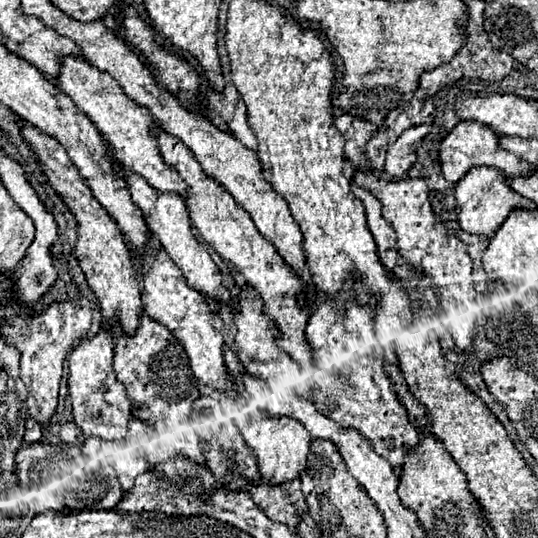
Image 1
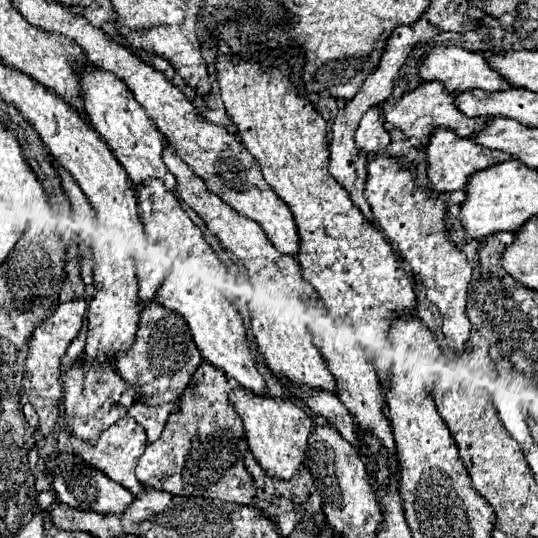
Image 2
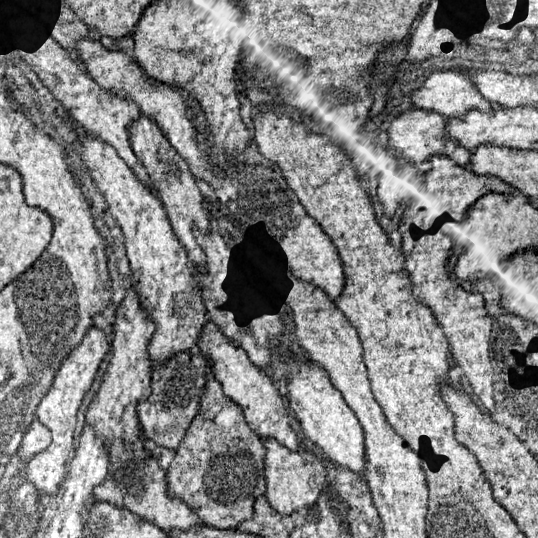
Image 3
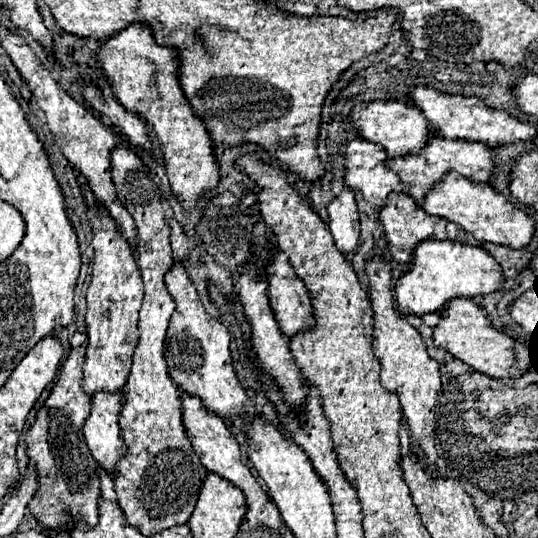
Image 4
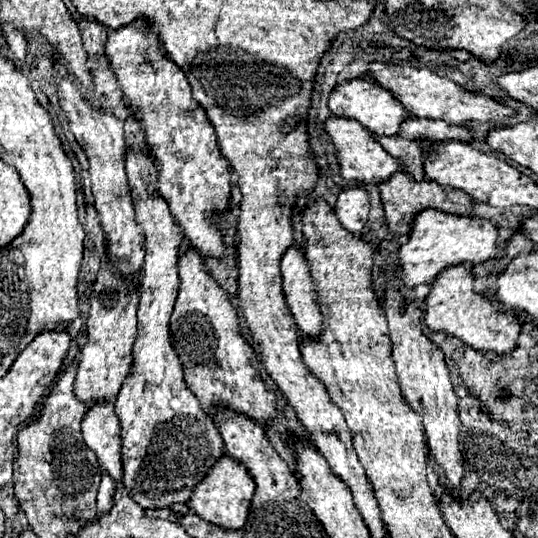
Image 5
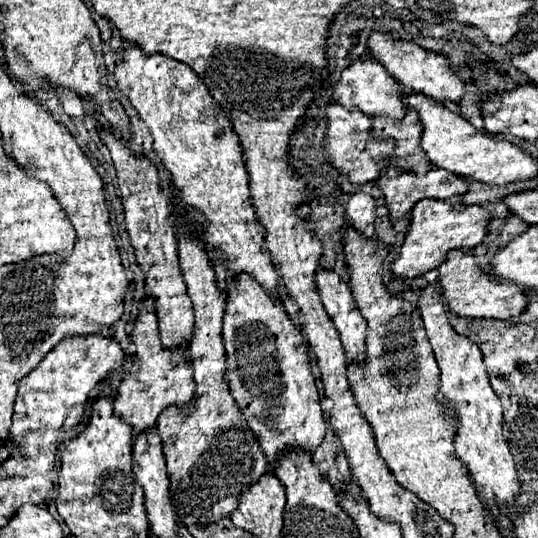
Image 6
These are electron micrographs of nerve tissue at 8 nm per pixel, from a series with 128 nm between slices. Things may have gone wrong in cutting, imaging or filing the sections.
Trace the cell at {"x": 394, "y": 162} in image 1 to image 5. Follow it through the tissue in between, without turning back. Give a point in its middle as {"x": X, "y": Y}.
{"x": 353, "y": 205}

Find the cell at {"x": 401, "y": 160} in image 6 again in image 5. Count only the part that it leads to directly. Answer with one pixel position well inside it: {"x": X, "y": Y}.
{"x": 406, "y": 151}

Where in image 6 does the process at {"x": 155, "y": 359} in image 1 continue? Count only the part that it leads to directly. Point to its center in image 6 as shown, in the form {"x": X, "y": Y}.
{"x": 148, "y": 459}

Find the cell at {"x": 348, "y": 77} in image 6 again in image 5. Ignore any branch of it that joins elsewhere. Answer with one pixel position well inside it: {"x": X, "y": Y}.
{"x": 369, "y": 103}

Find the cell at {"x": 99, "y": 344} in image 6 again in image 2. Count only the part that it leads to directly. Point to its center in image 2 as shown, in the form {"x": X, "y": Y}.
{"x": 42, "y": 378}

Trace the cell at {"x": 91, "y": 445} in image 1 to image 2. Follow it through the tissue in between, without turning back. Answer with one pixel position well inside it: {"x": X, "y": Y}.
{"x": 118, "y": 452}

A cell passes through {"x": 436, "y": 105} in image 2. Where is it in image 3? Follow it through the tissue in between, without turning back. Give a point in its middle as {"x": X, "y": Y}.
{"x": 417, "y": 134}

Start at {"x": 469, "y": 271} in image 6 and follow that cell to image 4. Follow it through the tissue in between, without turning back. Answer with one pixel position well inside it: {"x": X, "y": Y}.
{"x": 464, "y": 329}

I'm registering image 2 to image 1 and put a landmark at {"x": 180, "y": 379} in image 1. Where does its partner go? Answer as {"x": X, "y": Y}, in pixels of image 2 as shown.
{"x": 181, "y": 347}

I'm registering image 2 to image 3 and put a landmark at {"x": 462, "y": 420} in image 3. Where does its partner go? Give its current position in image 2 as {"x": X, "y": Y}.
{"x": 448, "y": 388}

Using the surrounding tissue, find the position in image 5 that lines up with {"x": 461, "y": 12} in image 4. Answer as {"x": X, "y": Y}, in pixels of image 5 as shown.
{"x": 453, "y": 6}

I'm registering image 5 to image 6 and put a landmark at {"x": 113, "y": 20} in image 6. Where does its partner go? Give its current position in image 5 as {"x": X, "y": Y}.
{"x": 97, "y": 14}

